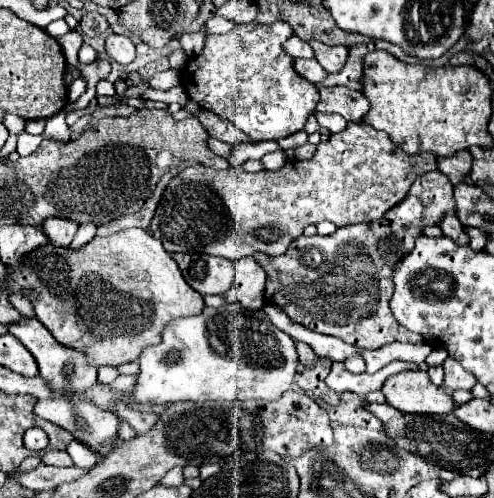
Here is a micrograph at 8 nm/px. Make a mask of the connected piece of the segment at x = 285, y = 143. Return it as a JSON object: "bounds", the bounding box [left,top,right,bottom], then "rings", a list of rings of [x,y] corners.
{"bounds":[277,130,307,150],"rings":[[[299,130],[299,132],[295,132],[295,134],[287,136],[287,138],[281,138],[281,140],[277,140],[277,142],[279,142],[281,150],[289,150],[289,148],[297,148],[297,146],[301,146],[301,144],[305,144],[305,142],[307,142],[307,132]]]}

